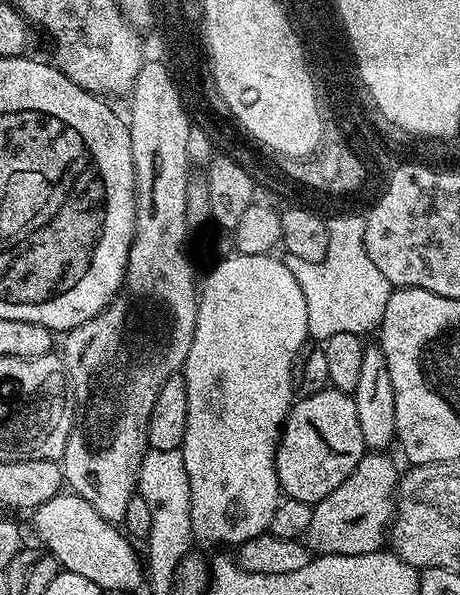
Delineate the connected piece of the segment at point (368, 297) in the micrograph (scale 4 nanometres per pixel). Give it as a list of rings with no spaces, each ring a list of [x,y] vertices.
[[[360,213],[342,214],[339,218],[325,219],[328,232],[328,252],[324,260],[319,262],[305,262],[300,256],[289,256],[285,259],[288,272],[296,276],[296,284],[300,284],[300,292],[304,292],[304,304],[308,308],[308,335],[313,341],[324,344],[332,336],[340,332],[352,332],[359,336],[366,336],[369,330],[377,331],[382,325],[382,313],[388,304],[392,287],[388,280],[372,264],[368,256],[368,248],[364,248],[364,228],[366,219]]]

